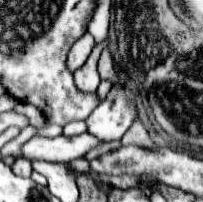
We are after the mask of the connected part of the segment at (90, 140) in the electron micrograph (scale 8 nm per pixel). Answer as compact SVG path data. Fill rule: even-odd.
M85 132L73 138L59 136L59 138L31 138L27 144L21 146L21 154L27 160L49 160L49 162L73 162L77 158L85 158L85 154L93 148L103 144L93 134Z

